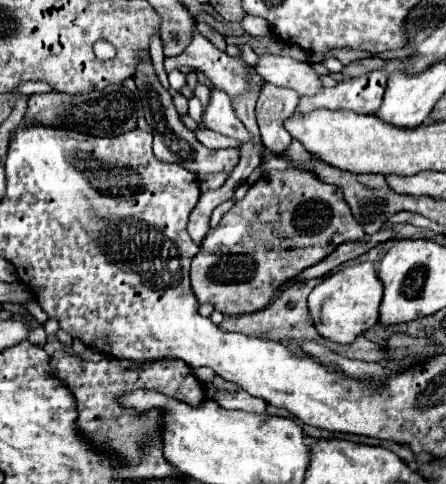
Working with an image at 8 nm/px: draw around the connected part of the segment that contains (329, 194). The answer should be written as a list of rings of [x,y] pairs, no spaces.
[[[269,171],[257,183],[261,181],[263,185],[257,187],[257,191],[249,189],[247,195],[223,215],[221,225],[209,229],[209,235],[203,239],[199,253],[193,257],[191,263],[191,289],[197,301],[211,303],[215,311],[221,311],[225,317],[263,309],[267,303],[271,303],[275,291],[299,271],[319,263],[337,245],[345,241],[359,241],[365,237],[361,225],[355,223],[355,219],[351,217],[351,211],[343,201],[343,193],[339,193],[339,189],[335,189],[333,185],[321,183],[309,171]]]

